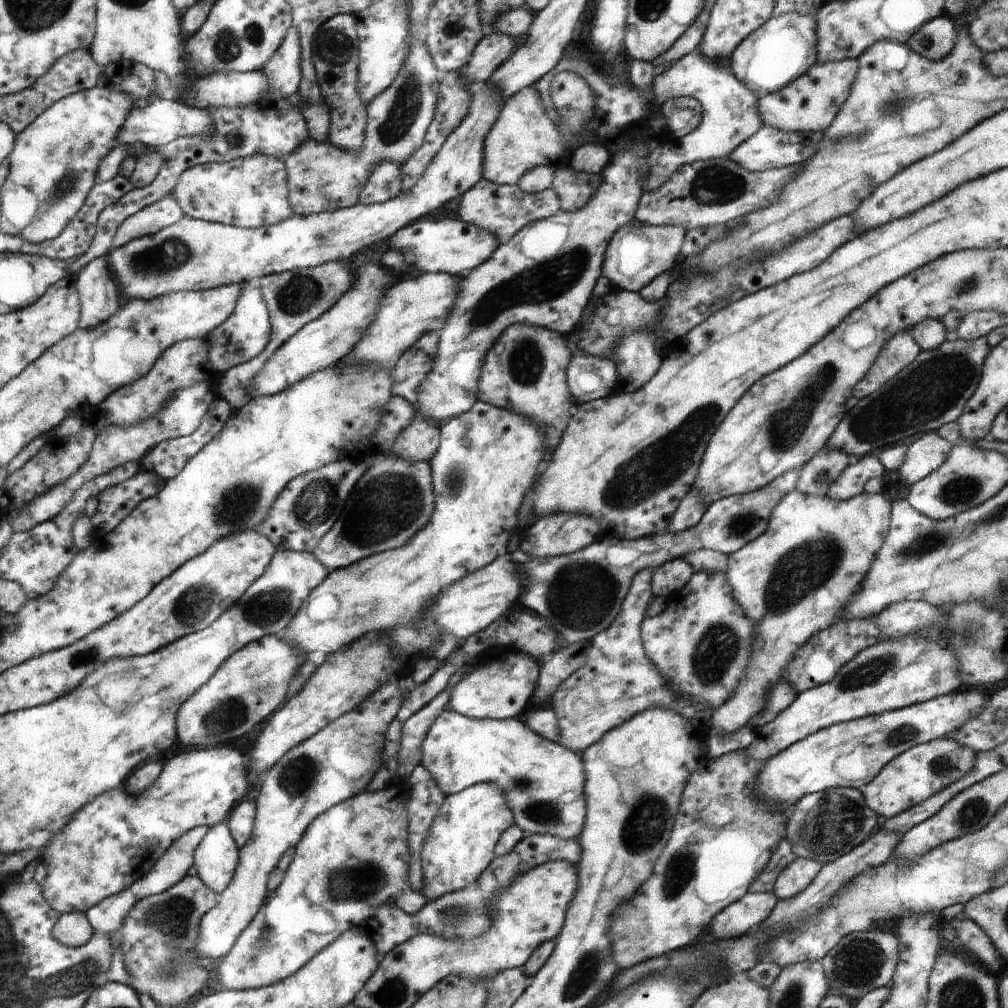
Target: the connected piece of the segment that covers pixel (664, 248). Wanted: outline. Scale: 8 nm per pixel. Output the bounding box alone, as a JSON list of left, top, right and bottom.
[602,220,686,292]

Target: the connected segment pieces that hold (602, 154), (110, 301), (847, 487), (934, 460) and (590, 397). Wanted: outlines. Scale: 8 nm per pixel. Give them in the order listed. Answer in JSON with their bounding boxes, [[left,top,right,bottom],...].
[[570,139,612,174],[78,284,122,328],[827,454,885,501],[898,432,954,488],[566,349,618,403]]

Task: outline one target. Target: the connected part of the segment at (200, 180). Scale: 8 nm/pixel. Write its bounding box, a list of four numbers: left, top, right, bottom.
[173,154,294,228]

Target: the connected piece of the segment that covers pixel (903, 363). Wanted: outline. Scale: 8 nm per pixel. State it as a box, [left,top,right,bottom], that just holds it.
[853,331,921,399]

